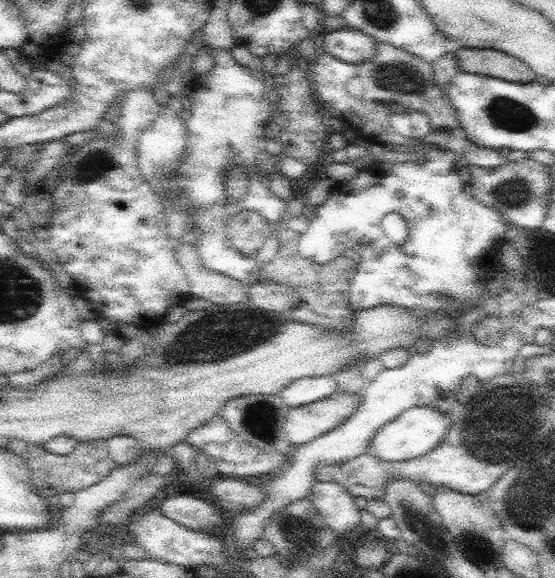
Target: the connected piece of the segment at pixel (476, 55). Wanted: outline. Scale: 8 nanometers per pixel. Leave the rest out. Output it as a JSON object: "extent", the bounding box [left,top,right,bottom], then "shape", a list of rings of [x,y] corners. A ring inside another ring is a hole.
{"extent":[456,48,537,83],"shape":[[[460,48],[456,59],[462,72],[496,76],[517,83],[530,82],[537,76],[528,64],[500,50]]]}

